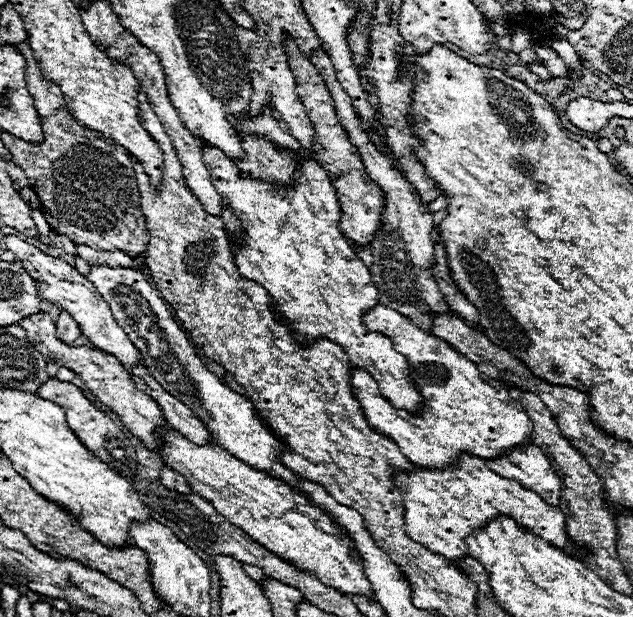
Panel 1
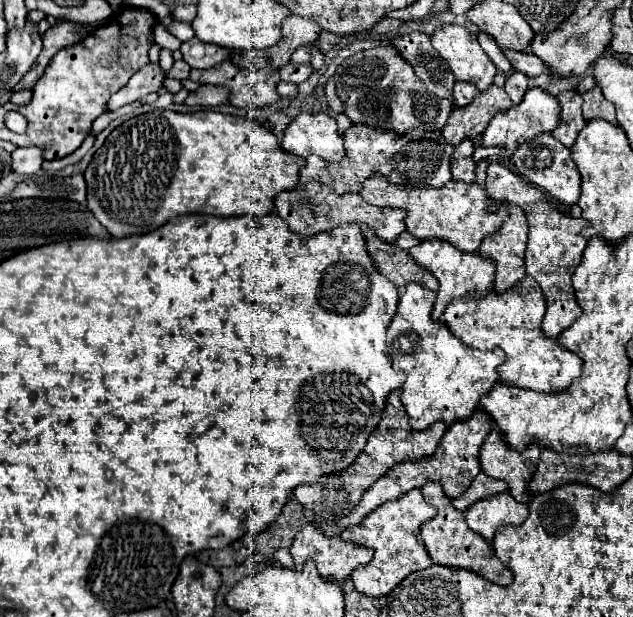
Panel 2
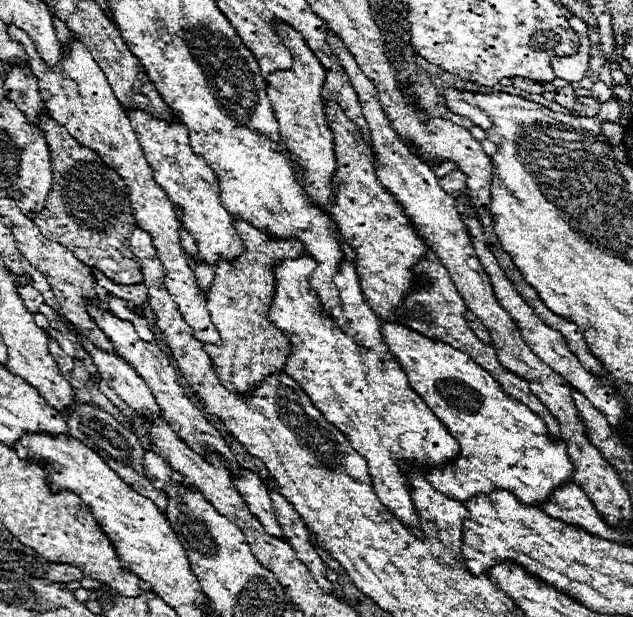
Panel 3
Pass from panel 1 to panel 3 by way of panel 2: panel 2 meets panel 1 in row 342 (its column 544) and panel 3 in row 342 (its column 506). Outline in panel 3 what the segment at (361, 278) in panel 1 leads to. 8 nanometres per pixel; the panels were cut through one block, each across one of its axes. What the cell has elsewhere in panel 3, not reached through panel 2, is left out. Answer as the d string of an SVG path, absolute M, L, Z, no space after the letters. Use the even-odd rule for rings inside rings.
M302 254L296 260L280 260L274 266L276 296L272 298L268 318L292 344L284 372L302 384L302 390L310 396L322 416L342 430L350 446L364 456L374 492L382 504L390 508L402 524L408 524L422 536L418 530L418 514L410 500L406 478L400 474L398 460L408 460L416 470L430 464L438 466L458 456L458 442L410 388L406 372L388 350L380 332L382 320L372 312L362 294L356 264L342 260L338 274L334 276L334 286L340 292L340 306L350 320L350 332L338 328L334 320L324 314L320 296L310 288L310 274L314 268L316 262L308 254Z

